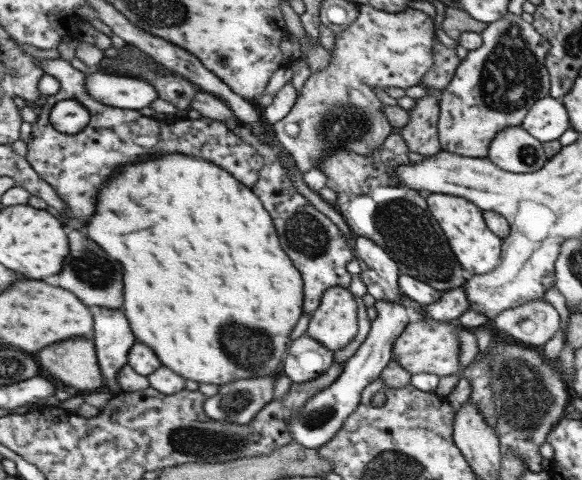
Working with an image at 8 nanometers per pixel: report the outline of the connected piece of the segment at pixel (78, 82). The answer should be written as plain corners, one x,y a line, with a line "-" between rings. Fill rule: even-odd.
61,58
42,59
38,61
42,71
59,82
55,95
47,97
40,107
37,118
30,123
30,134
26,141
27,163
33,171
46,181
64,203
67,211
67,225
71,229
81,227
95,209
95,193
108,179
111,172
123,168
125,164
140,160
143,156
161,155
161,153
183,153
217,164
221,169
240,181
249,189
257,179
258,171
265,165
263,158
255,148
231,133
222,121
199,116
197,119
173,116
145,116
132,109
119,109
103,105
93,100
85,92
86,72
71,67
-
63,99
78,100
89,112
87,125
77,133
67,135
59,133
48,120
54,103

